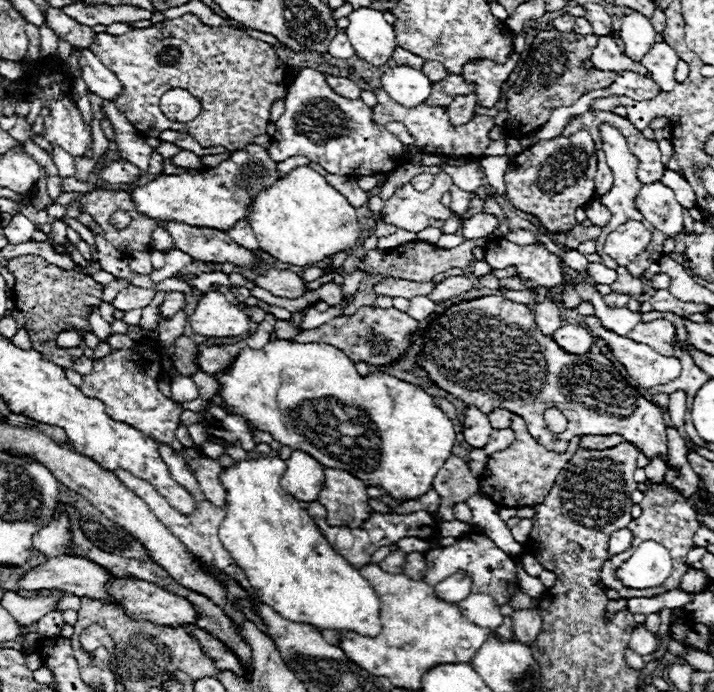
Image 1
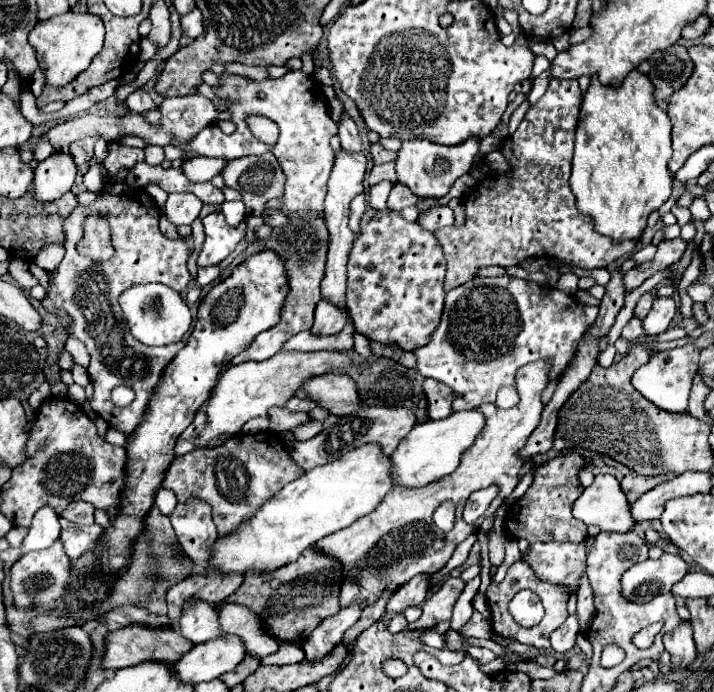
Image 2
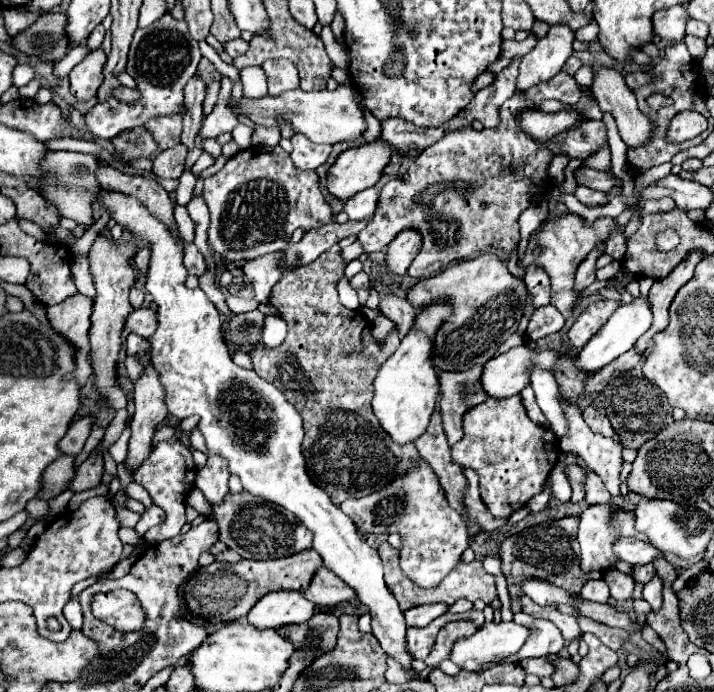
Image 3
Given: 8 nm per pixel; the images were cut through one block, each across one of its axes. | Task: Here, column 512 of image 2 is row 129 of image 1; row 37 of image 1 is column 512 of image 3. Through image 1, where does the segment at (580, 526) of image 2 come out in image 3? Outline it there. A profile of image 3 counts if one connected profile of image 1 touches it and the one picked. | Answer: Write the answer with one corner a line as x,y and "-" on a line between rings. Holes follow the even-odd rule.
562,518
538,526
530,526
510,538
506,538
500,544
500,556
502,556
502,572
508,580
508,592
512,598
520,596
520,582
524,582
528,576
542,578
546,582
552,582
554,586
560,586
568,592
578,594
582,584
590,578
590,574
582,572
580,568
580,544
576,540
576,528
578,518

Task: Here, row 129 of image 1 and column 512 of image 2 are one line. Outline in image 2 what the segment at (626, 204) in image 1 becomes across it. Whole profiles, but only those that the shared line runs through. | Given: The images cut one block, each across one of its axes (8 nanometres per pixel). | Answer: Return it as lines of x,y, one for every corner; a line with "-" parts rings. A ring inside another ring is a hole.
520,590
516,594
516,602
510,602
510,614
516,616
522,626
536,626
544,616
544,608
534,592

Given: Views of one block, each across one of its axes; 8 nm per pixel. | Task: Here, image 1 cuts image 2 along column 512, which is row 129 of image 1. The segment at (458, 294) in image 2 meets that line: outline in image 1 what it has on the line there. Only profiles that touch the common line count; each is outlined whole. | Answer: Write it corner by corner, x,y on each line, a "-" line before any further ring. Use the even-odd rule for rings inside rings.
304,68
288,88
286,110
276,122
276,134
272,136
268,152
274,162
282,162
290,156
306,156
330,174
374,176
378,172
388,174
396,170
404,150
392,132
374,126
372,110
360,98
340,98
328,86
324,74
314,68

